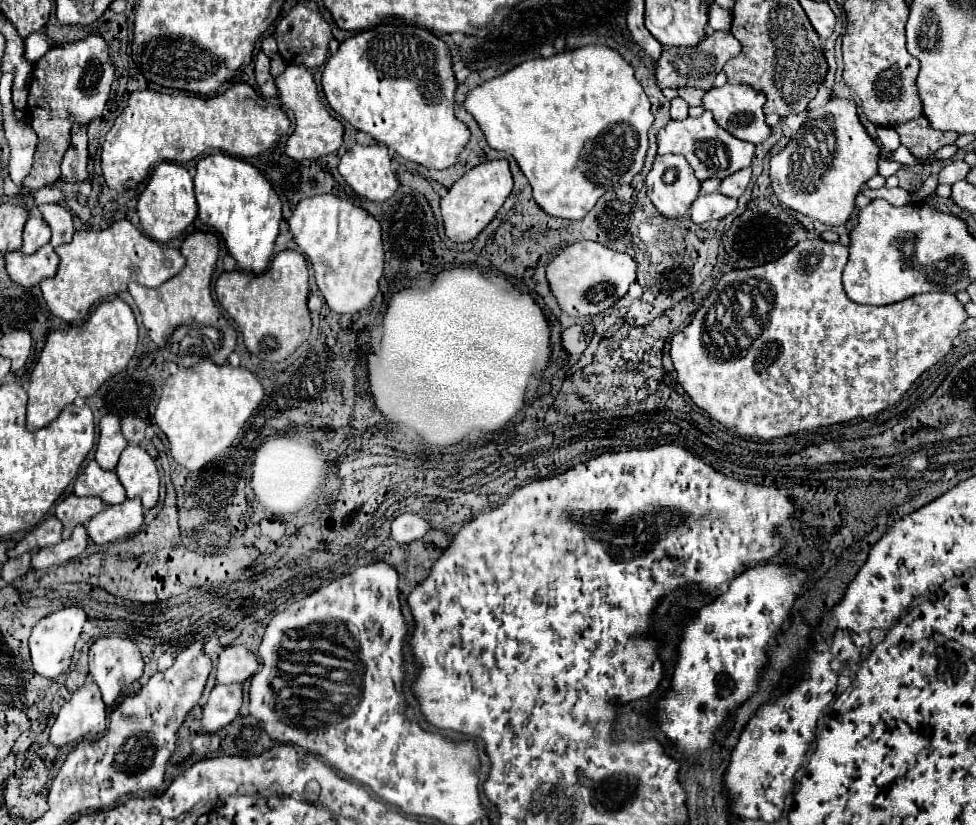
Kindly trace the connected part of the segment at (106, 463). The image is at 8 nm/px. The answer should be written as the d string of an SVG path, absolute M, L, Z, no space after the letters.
M106 414L100 420L100 438L98 438L94 460L98 462L98 466L102 466L102 470L114 470L126 446L128 442L126 438L122 438L120 432L120 418L114 414Z

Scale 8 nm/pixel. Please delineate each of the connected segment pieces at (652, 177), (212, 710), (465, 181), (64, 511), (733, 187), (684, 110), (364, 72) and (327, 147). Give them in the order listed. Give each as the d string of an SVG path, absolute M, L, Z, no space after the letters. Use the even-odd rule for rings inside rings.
M656 156L652 170L646 176L648 198L656 206L656 210L668 218L686 216L692 202L698 196L700 180L690 170L690 164L682 156ZM668 168L676 170L676 180L666 184L662 180Z
M216 684L202 714L202 726L206 732L218 732L228 726L242 706L242 686L240 684Z
M490 160L470 168L460 180L456 180L444 198L440 198L440 212L444 222L444 232L452 242L474 240L502 208L504 200L512 190L512 174L506 160Z
M66 496L54 510L56 518L64 524L62 538L70 538L70 530L78 524L86 524L94 514L104 510L104 502L100 498L80 498L80 496Z
M742 168L742 170L730 174L728 178L722 180L722 184L720 184L720 194L730 196L730 198L740 198L742 192L746 190L748 182L750 182L750 174L752 174L750 168Z
M674 98L670 104L672 104L670 116L672 116L674 120L682 120L682 118L688 116L688 104L686 104L682 98Z
M380 24L380 26L374 26L370 30L364 30L364 32L358 32L350 38L346 38L338 52L332 54L326 64L324 64L324 72L322 72L322 92L330 104L330 108L340 114L346 122L350 122L356 130L362 130L366 134L370 134L374 140L378 140L380 144L392 148L398 156L402 156L404 160L410 160L410 162L416 162L416 164L422 164L422 166L428 166L428 168L450 168L458 154L462 152L462 146L466 146L466 142L470 140L470 130L466 130L466 126L462 126L462 122L458 122L458 118L454 116L454 90L456 90L456 80L454 80L454 72L452 72L452 58L450 58L450 50L448 46L436 38L432 32L424 30L424 28L416 28L416 26L408 26L408 24Z
M288 66L278 78L274 78L278 96L282 106L286 106L290 112L294 112L294 132L290 134L286 142L286 156L292 160L312 160L326 154L332 154L342 144L344 128L342 124L326 110L324 102L318 96L314 76L306 66Z

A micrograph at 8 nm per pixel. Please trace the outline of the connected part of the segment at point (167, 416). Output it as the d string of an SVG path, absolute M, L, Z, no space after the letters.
M206 360L190 368L180 368L164 382L154 422L166 434L172 458L186 470L198 472L208 462L220 458L220 454L236 440L262 396L264 388L250 370L242 366L234 368L230 364L218 366Z

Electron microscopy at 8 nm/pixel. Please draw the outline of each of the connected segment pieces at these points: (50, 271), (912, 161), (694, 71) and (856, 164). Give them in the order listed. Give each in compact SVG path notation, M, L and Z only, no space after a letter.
M50 244L38 248L30 256L22 252L8 252L4 254L4 262L10 280L26 288L36 286L42 278L52 278L58 268L58 256Z
M898 146L898 148L890 154L890 160L896 160L896 162L900 162L900 164L904 164L904 166L916 166L916 164L918 164L918 158L912 156L910 150L904 148L904 146Z
M712 32L702 42L692 48L662 48L660 58L656 60L656 82L660 88L702 88L710 90L714 76L722 70L722 66L740 52L740 42L730 32Z
M830 96L830 100L824 106L808 110L806 122L790 138L786 148L770 158L772 188L776 198L784 202L788 208L798 210L804 216L820 220L828 226L842 226L854 210L854 198L860 192L860 188L866 184L868 178L878 174L878 156L880 156L880 148L868 136L866 128L860 124L854 100Z

